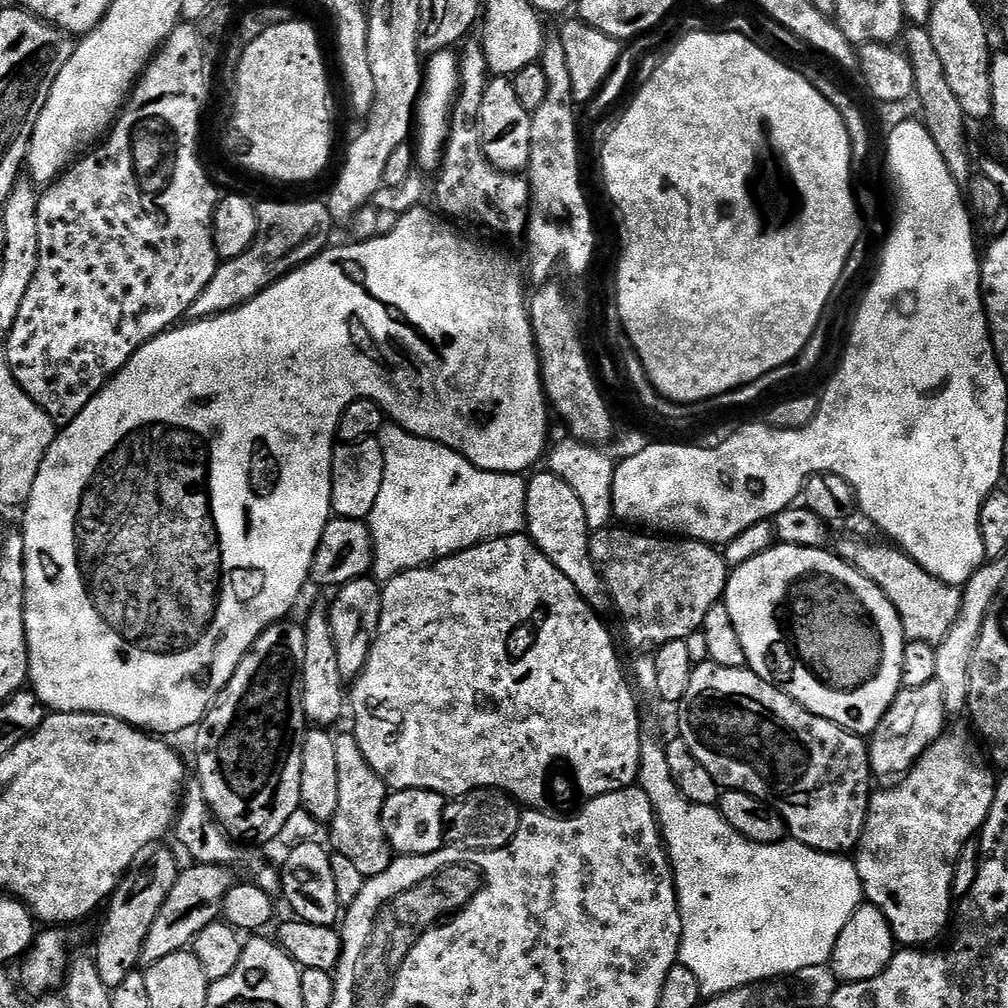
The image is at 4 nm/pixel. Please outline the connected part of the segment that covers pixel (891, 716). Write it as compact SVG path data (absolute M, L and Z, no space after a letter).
M936 680L926 682L926 686L901 687L890 710L886 710L882 722L878 722L868 740L873 777L880 779L881 776L884 782L888 782L909 772L917 758L946 730L944 719L949 719L949 716L942 698L942 686L938 686Z

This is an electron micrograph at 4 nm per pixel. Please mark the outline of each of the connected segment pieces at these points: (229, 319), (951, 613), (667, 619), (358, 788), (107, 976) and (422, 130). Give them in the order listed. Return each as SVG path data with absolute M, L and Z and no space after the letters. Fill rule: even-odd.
M424 206L414 207L399 217L397 225L394 230L390 231L390 234L385 236L373 235L372 240L364 240L361 244L344 244L341 248L329 246L308 263L301 264L300 267L287 272L281 280L274 282L266 290L262 290L262 294L258 294L250 302L246 302L229 312L212 316L209 320L181 323L179 326L169 328L161 336L155 336L150 342L146 342L146 346L142 346L132 355L126 367L108 381L108 385L89 402L86 410L82 410L82 414L78 414L78 418L63 425L62 431L50 446L50 450L38 470L38 478L34 478L34 490L23 509L25 512L22 535L24 553L26 554L26 602L24 609L26 610L26 642L30 654L28 678L31 691L35 692L45 709L52 712L99 712L102 716L113 716L152 734L184 732L187 728L192 730L199 725L200 721L204 719L204 715L208 713L208 707L212 701L226 686L226 682L230 682L234 670L238 670L238 662L242 662L242 658L250 650L250 646L254 646L256 639L271 624L281 623L287 617L284 615L295 606L296 599L299 598L300 591L304 588L304 583L306 585L309 583L314 554L318 550L322 530L326 530L329 520L333 519L334 516L332 510L332 450L338 440L336 427L340 421L340 416L346 410L346 406L350 406L350 402L362 398L370 398L374 402L378 402L378 406L382 406L385 417L391 423L405 428L406 431L418 438L433 440L444 447L449 447L450 450L462 454L474 466L487 472L524 474L537 467L535 464L539 462L540 455L542 455L542 460L550 444L550 441L548 442L550 405L545 399L543 382L540 377L539 354L536 352L535 338L532 336L529 301L526 299L526 293L524 294L525 281L520 281L515 266L506 257L499 256L498 253L491 252L490 249L483 248L482 245L475 244L474 241L467 240L464 236L459 236L448 225L451 223L447 219L441 218L435 211L432 212L427 212Z
M844 536L834 545L834 551L841 560L845 560L851 568L857 568L894 606L898 618L902 622L905 641L913 640L933 646L942 642L958 616L962 604L962 591L955 584L947 584L934 574L930 574L914 558L910 558L901 548L891 543L867 544L856 536Z
M609 526L593 531L591 535L589 535L588 545L590 546L590 558L594 562L598 574L603 578L605 588L608 590L608 598L611 607L614 609L614 612L616 608L617 614L620 615L620 628L624 631L624 640L630 647L634 648L633 650L655 650L661 648L666 642L684 640L690 634L701 631L706 622L706 614L710 611L710 606L714 606L723 601L724 591L728 585L730 569L724 560L723 551L721 551L719 547L711 544L704 544L701 540L669 538L664 534L649 534L647 531L633 530L628 526Z
M351 731L339 733L334 742L336 765L338 766L338 810L330 822L332 844L330 848L335 855L348 859L366 878L382 874L392 864L394 853L382 830L382 806L390 794L384 780L366 762L362 746L358 746Z
M157 842L143 848L136 855L136 863L125 872L106 901L104 921L96 936L94 959L102 982L106 982L110 989L120 985L126 979L126 974L137 971L142 942L146 942L146 934L150 934L150 926L154 926L154 918L158 918L162 902L166 902L166 894L174 890L174 882L180 877L181 865L176 865L176 856L166 845L167 843Z
M452 50L433 52L422 68L424 81L416 102L414 115L414 160L425 173L432 174L444 161L444 147L448 141L448 127L452 124L452 106L460 91L460 62Z

